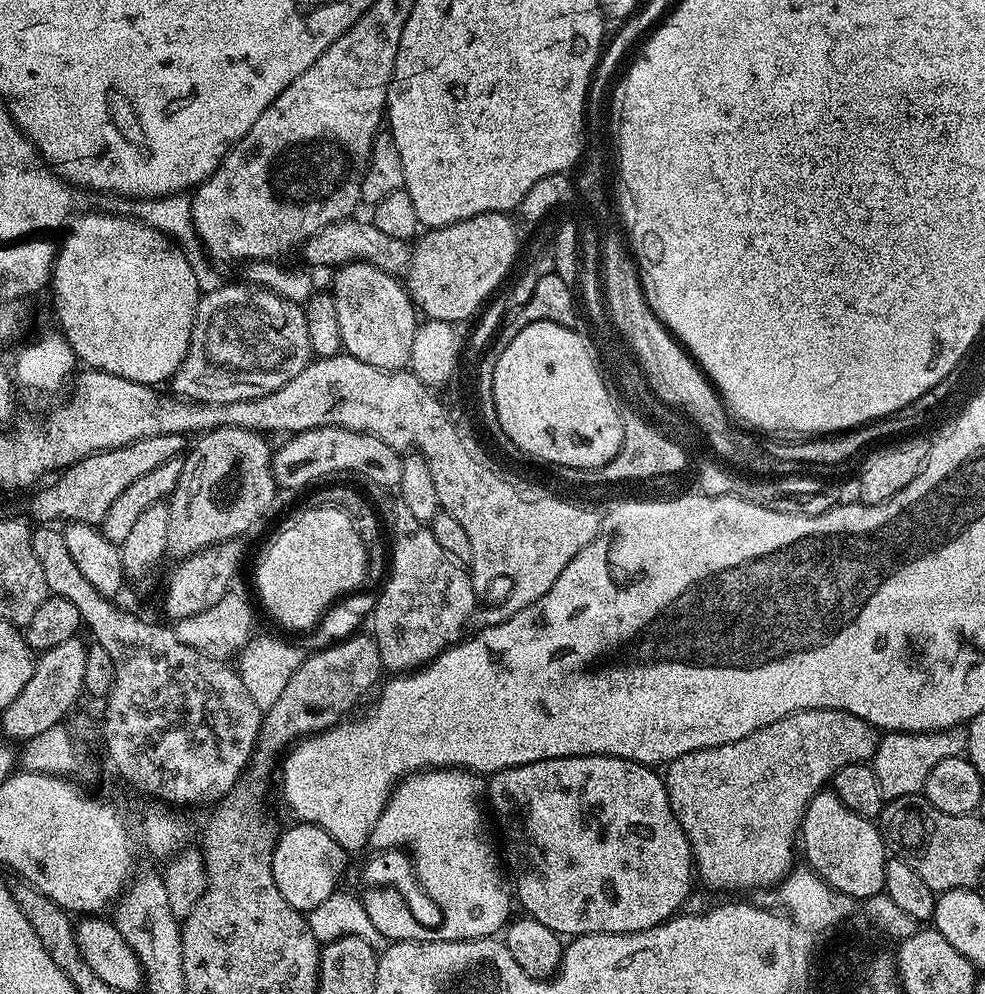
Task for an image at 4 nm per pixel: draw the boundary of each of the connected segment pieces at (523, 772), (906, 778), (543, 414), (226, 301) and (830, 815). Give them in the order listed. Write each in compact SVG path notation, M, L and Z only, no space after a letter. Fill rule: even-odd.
M617 756L539 760L491 773L486 780L486 800L500 819L519 907L521 904L527 915L562 938L595 932L645 932L677 915L694 891L688 835L674 818L663 775L651 767Z
M960 725L938 732L889 732L878 741L870 763L878 777L884 800L901 800L921 793L930 771L945 758L961 756L967 751L968 732Z
M553 320L534 322L521 330L514 342L504 344L494 366L493 398L498 422L511 442L525 457L545 460L548 466L600 468L610 462L622 446L623 424L613 393L585 337L580 337L568 324L555 324Z
M224 282L212 292L201 295L196 307L188 353L170 381L170 387L173 388L171 391L177 397L197 400L199 404L225 404L253 400L278 390L310 363L313 353L310 337L307 334L304 308L274 294L269 288L253 286L248 282L243 283Z
M821 790L808 804L800 821L798 837L807 867L834 890L863 902L884 892L884 875L889 857L884 837L877 825L864 816L854 814L831 790Z

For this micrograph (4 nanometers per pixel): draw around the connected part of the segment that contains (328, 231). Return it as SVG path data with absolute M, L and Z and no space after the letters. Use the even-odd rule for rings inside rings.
M357 218L340 220L326 226L323 233L313 236L303 245L306 261L309 265L317 264L320 268L335 269L342 264L349 264L353 261L362 261L373 264L378 270L400 274L407 269L411 261L411 247L407 241L393 238L390 234L374 226L370 220L360 222ZM312 263L312 264L311 264Z

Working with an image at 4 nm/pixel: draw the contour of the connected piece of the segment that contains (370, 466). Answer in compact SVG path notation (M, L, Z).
M311 428L305 432L297 432L289 435L288 440L281 448L277 447L272 454L272 473L277 478L288 476L292 484L312 484L315 480L320 480L323 476L328 476L331 472L360 472L364 471L364 476L368 480L373 480L376 484L381 484L384 488L395 489L402 478L402 456L395 448L386 446L382 438L371 436L365 432L351 432L348 428Z

